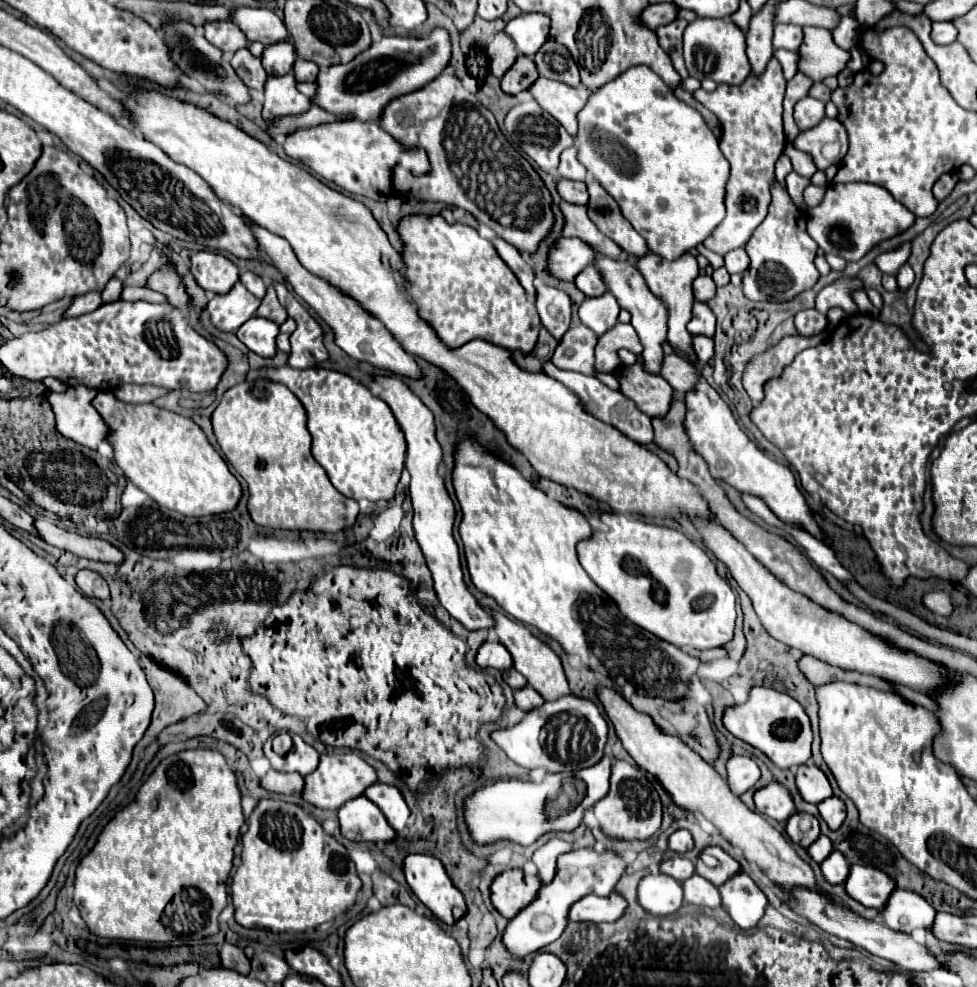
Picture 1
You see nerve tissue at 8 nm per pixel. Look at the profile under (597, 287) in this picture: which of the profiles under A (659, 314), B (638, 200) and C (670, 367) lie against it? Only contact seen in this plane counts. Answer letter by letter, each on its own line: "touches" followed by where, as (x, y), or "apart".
A: touches (600, 276)
B: apart
C: apart

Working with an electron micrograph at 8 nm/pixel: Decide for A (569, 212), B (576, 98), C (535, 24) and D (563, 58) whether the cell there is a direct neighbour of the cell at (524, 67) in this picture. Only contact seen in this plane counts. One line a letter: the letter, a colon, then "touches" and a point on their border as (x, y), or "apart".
A: apart
B: touches (532, 83)
C: touches (525, 55)
D: touches (536, 68)

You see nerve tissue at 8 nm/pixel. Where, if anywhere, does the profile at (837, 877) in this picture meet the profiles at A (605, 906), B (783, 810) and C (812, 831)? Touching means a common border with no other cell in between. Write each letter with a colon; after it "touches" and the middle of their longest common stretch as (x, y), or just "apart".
A: apart
B: apart
C: apart

